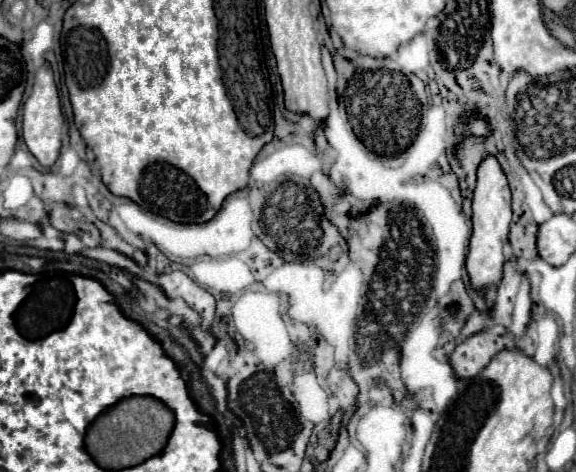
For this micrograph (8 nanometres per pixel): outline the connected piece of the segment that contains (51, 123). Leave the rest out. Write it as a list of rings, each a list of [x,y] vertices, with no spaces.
[[[44,65],[38,69],[34,89],[24,103],[22,117],[24,117],[24,143],[28,145],[30,153],[40,161],[40,165],[50,167],[60,153],[60,129],[64,123],[62,111],[60,111],[60,97],[58,97],[58,89],[56,89],[50,65]]]

